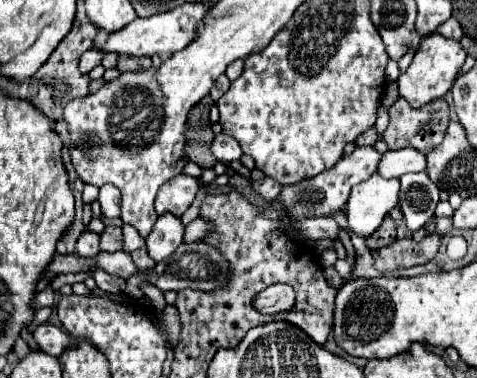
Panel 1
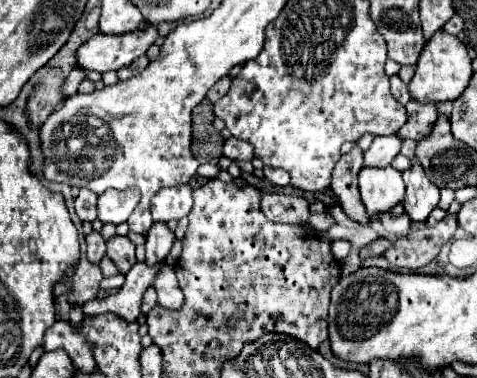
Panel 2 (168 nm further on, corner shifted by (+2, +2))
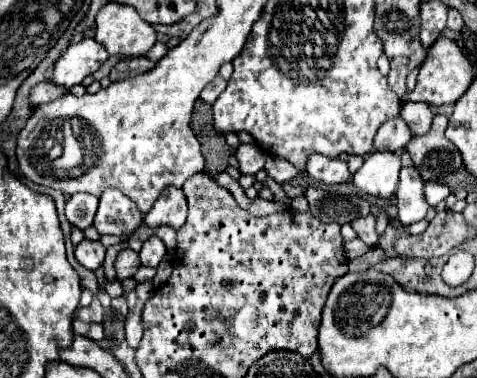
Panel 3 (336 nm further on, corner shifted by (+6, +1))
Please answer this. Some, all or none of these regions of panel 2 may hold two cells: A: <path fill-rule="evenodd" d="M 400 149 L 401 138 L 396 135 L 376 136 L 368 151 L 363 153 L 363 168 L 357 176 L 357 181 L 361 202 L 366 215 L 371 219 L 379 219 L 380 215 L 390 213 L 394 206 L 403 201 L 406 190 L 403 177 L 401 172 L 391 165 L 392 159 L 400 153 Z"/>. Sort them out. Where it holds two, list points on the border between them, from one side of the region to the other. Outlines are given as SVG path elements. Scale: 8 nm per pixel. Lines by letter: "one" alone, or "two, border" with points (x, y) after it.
A: two, border (390, 165), (376, 166), (363, 167)

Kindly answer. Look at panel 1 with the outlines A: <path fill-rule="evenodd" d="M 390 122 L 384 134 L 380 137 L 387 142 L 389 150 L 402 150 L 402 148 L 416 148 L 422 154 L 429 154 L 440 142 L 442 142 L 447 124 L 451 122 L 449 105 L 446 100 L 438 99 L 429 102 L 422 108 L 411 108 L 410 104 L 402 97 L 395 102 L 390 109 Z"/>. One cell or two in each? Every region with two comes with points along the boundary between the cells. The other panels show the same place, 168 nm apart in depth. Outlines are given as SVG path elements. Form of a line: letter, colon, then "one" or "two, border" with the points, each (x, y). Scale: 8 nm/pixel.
A: one

